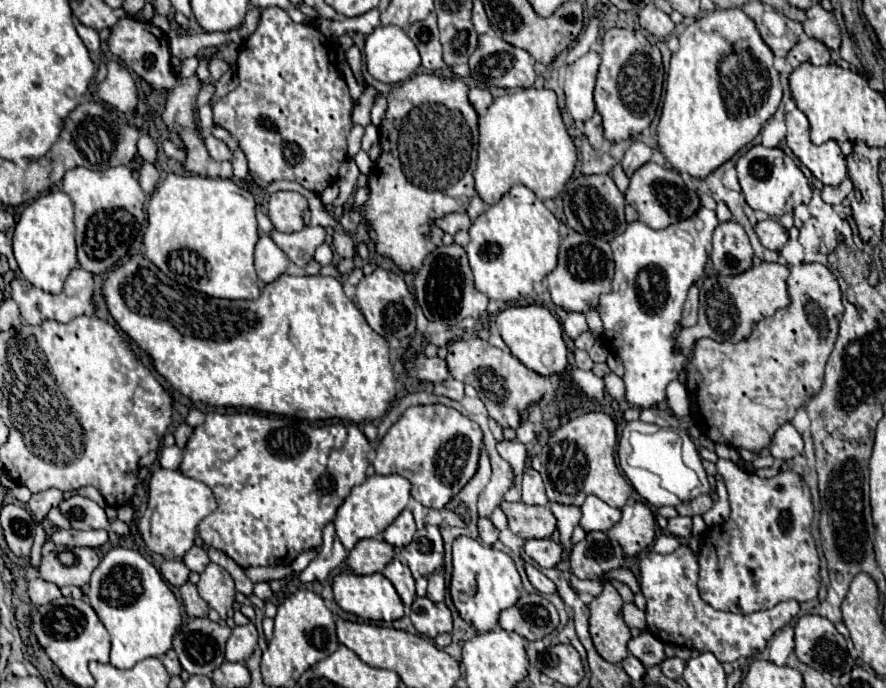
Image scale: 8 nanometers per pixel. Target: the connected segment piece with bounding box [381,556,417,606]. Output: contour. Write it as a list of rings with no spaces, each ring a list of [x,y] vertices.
[[[395,556],[381,574],[395,586],[395,590],[397,590],[399,598],[403,600],[403,604],[411,606],[413,600],[417,598],[417,594],[415,594],[415,580],[411,576],[411,570],[407,566],[403,566],[399,562],[399,558]]]

